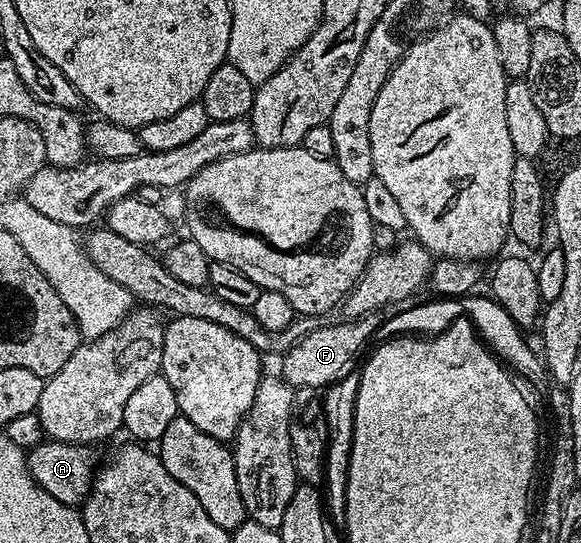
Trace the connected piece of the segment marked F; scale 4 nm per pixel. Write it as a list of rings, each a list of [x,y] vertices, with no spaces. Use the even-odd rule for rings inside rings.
[[[367,313],[361,319],[342,319],[339,325],[322,325],[319,329],[318,326],[311,328],[309,333],[305,333],[296,344],[281,354],[281,377],[298,391],[302,391],[302,389],[325,390],[335,381],[355,372],[356,366],[363,356],[362,348],[365,347],[369,337],[375,336],[379,324],[378,313]]]

